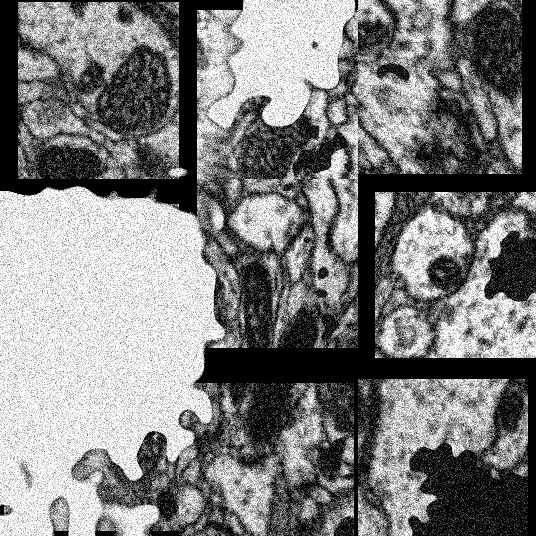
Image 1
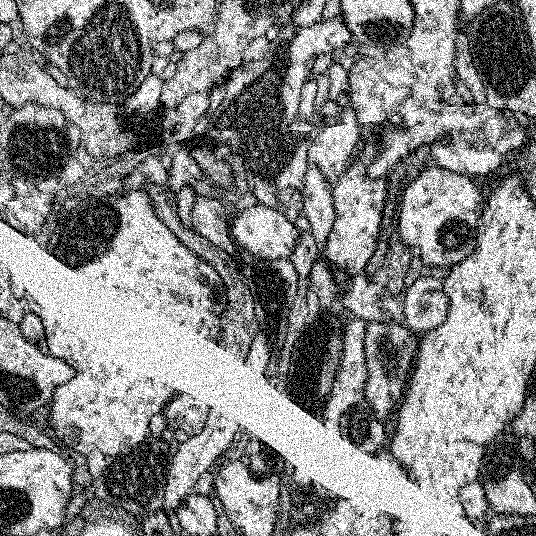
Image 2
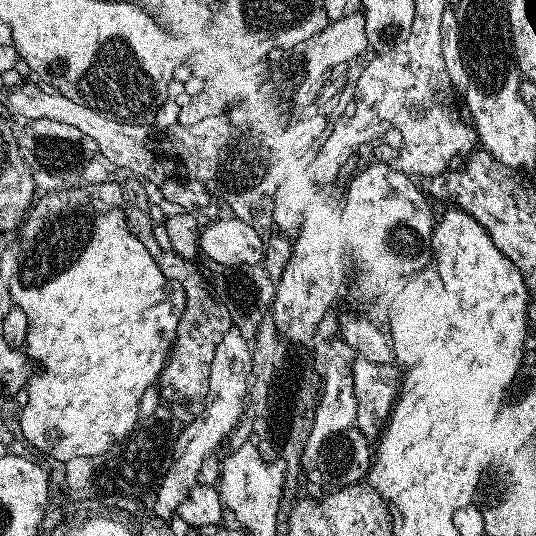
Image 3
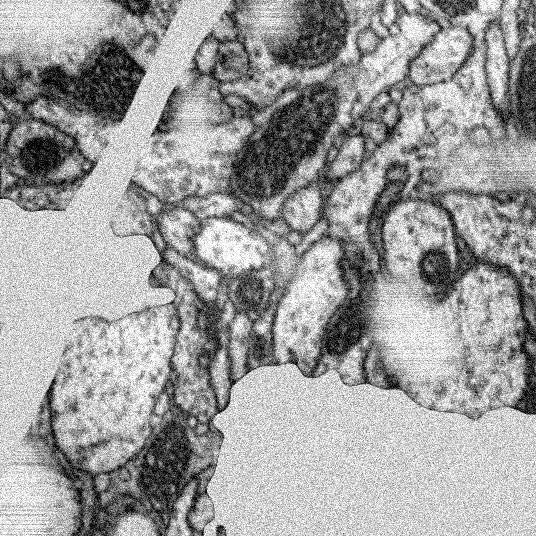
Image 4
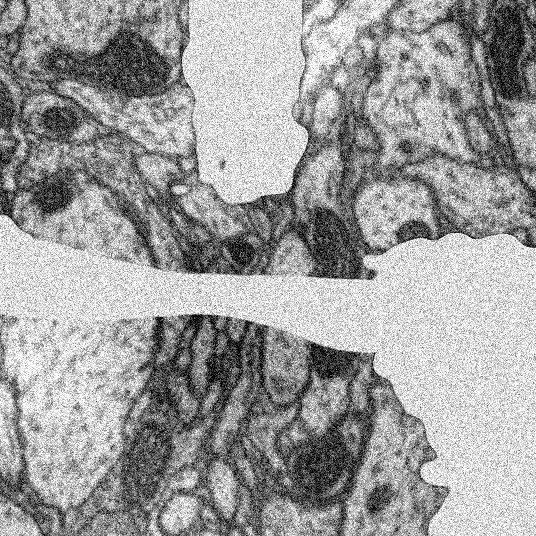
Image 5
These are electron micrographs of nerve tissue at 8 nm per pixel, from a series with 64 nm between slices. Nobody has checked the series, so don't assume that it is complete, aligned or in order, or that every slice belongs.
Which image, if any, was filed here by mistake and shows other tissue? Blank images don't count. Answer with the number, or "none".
none

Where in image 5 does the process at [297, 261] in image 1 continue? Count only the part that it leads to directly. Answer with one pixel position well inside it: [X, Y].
[261, 220]

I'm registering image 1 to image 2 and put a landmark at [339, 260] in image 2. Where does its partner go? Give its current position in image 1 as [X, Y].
[334, 253]

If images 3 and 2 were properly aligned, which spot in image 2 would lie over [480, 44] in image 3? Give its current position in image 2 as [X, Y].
[499, 57]

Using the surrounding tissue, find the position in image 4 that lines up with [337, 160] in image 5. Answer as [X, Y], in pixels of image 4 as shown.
[368, 182]

